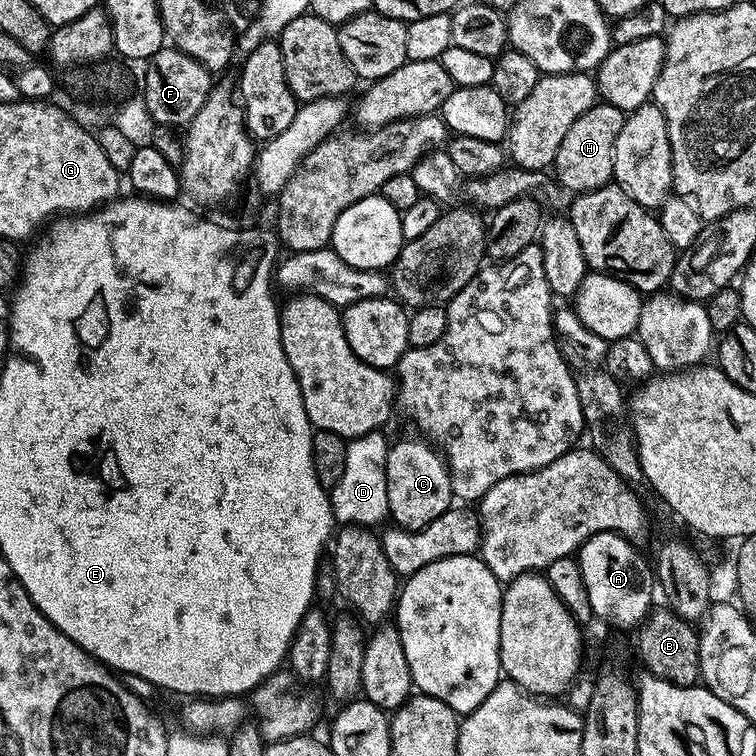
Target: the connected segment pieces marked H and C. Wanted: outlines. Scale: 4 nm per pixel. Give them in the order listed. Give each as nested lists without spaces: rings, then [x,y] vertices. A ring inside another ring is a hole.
[[[597,102],[586,114],[582,114],[582,118],[578,118],[578,122],[574,122],[574,126],[570,126],[570,130],[566,130],[566,138],[562,138],[562,146],[558,146],[554,165],[555,179],[561,189],[569,188],[572,194],[593,192],[613,179],[614,142],[618,142],[625,115],[621,108]]]
[[[400,440],[391,445],[386,458],[388,516],[393,525],[417,532],[453,507],[452,473],[445,457],[424,440]]]

